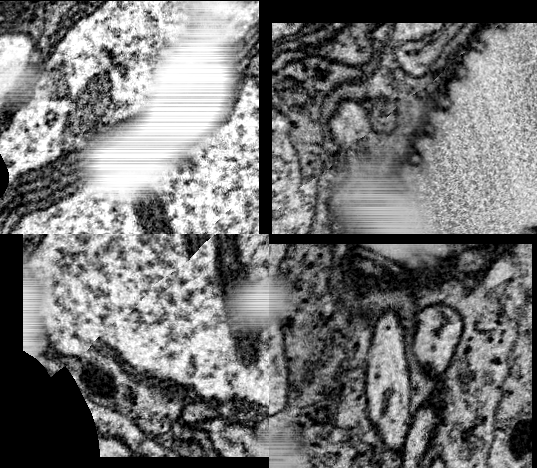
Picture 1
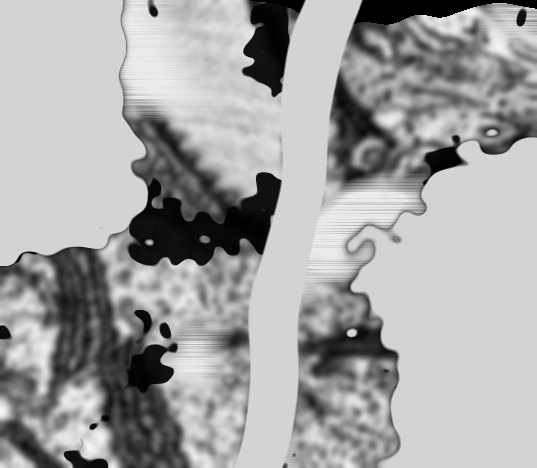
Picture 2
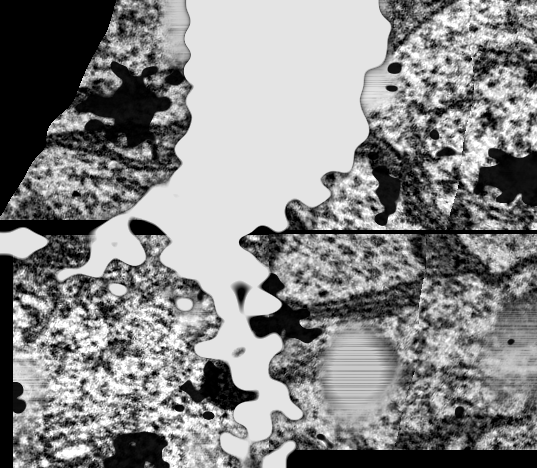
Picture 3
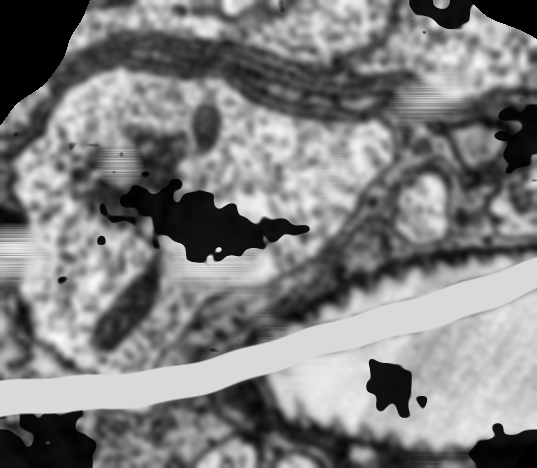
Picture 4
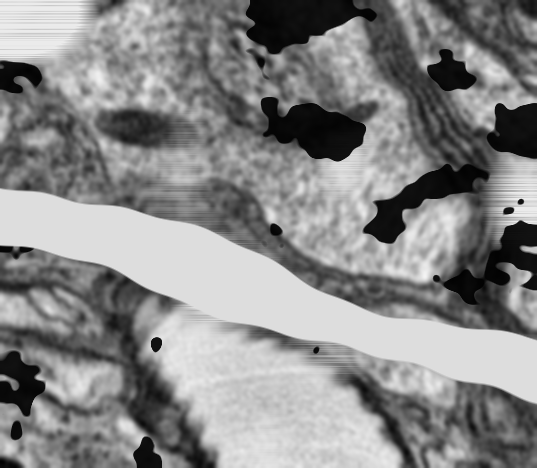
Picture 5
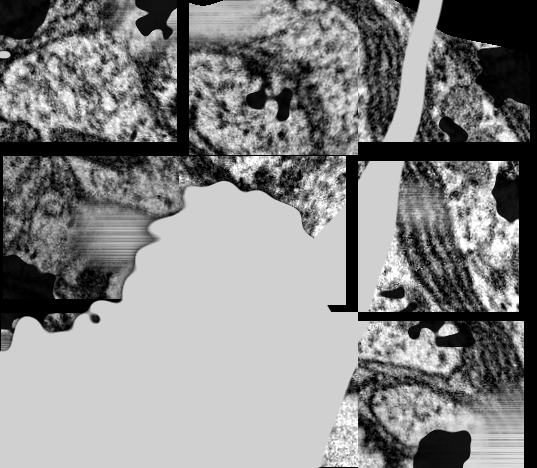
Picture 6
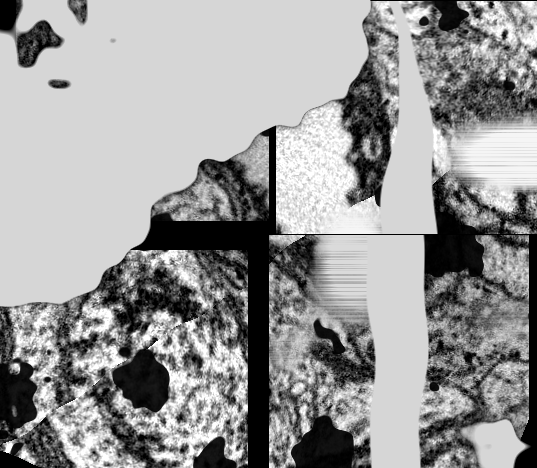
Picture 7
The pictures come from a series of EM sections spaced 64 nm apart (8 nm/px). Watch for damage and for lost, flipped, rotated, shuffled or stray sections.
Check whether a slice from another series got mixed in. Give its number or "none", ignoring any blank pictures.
3

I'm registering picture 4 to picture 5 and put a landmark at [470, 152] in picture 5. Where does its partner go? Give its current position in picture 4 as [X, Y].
[347, 82]

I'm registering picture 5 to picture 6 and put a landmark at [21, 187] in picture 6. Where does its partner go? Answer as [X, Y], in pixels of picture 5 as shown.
[54, 171]

